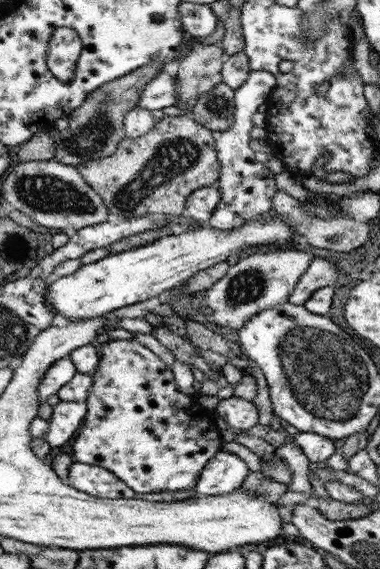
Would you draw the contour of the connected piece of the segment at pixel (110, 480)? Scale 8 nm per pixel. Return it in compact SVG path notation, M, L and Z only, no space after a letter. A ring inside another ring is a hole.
M73 462L69 467L66 482L74 489L99 498L136 497L136 494L117 476L109 473L109 470L89 464Z

